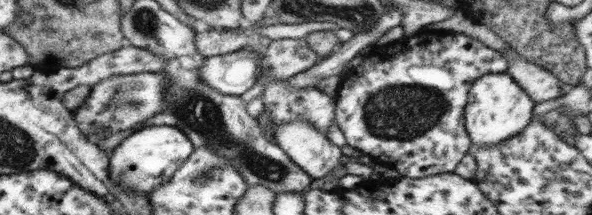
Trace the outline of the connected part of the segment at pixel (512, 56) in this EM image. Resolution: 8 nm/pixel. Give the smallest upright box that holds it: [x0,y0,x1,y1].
[501,47,568,102]

